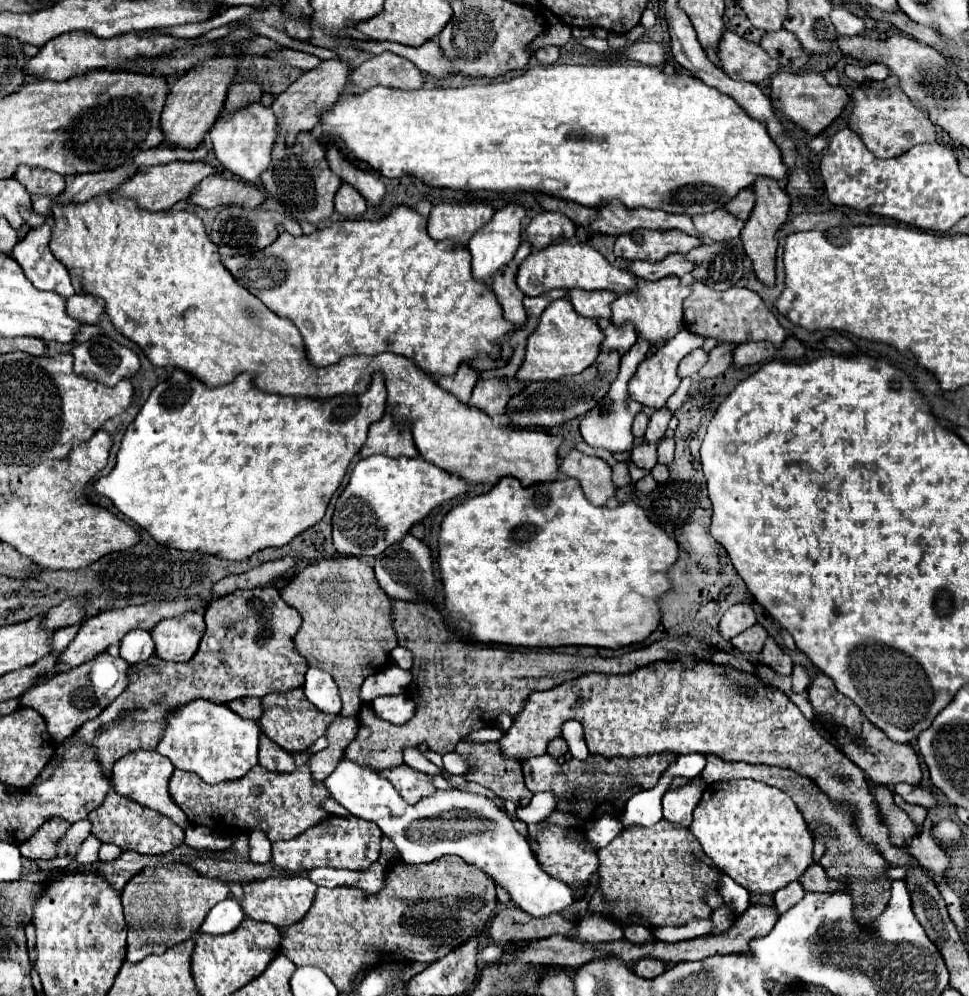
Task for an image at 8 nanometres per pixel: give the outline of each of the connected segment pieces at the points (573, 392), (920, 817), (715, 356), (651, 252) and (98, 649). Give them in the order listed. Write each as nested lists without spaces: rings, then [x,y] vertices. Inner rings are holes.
[[[608,351],[600,353],[598,359],[578,375],[566,375],[556,381],[536,381],[530,383],[520,395],[512,397],[508,403],[508,415],[512,425],[516,427],[556,427],[564,421],[580,417],[588,413],[610,389],[612,381],[618,375],[622,355],[608,355]]]
[[[894,795],[894,801],[896,801],[896,805],[898,805],[898,807],[902,807],[902,809],[912,817],[912,821],[914,821],[918,827],[922,827],[924,819],[926,819],[926,809],[924,809],[924,807],[910,805],[910,803],[906,803],[904,799],[900,799],[900,795]]]
[[[720,343],[718,347],[714,347],[710,351],[710,359],[708,363],[700,369],[698,377],[706,379],[706,377],[716,377],[722,375],[730,365],[732,365],[732,351],[736,349],[736,345],[732,343]]]
[[[632,231],[632,235],[620,235],[614,245],[614,253],[628,261],[660,261],[670,253],[688,253],[702,245],[698,237],[686,235],[684,231]]]
[[[184,599],[184,601],[154,601],[154,603],[146,603],[146,605],[138,605],[138,607],[124,607],[124,609],[114,609],[114,611],[104,611],[96,617],[90,617],[86,619],[74,641],[62,651],[58,653],[60,655],[60,663],[56,663],[56,671],[54,673],[64,673],[64,671],[70,671],[78,665],[82,665],[84,661],[88,663],[90,659],[94,659],[96,655],[104,653],[110,645],[114,643],[120,643],[122,637],[132,631],[132,629],[146,629],[150,631],[158,621],[166,619],[166,617],[176,617],[176,615],[182,615],[184,611],[196,611],[204,605],[204,601],[200,599]]]

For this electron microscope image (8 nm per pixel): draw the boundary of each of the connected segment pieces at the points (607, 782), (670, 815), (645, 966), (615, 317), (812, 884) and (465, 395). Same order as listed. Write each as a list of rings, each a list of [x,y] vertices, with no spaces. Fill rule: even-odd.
[[[670,751],[664,755],[646,755],[640,759],[604,759],[602,755],[588,755],[588,759],[584,761],[570,759],[564,763],[558,763],[554,757],[546,753],[540,757],[526,759],[522,763],[522,771],[528,791],[552,791],[560,801],[560,811],[580,815],[588,823],[602,815],[612,815],[620,819],[620,815],[624,813],[624,803],[628,803],[632,795],[656,787],[660,775],[674,761],[676,755],[672,755]]]
[[[696,777],[696,779],[692,779],[690,785],[666,791],[662,805],[664,805],[664,817],[668,819],[668,823],[676,823],[680,827],[690,827],[692,811],[698,805],[704,787],[706,787],[704,781],[700,777]]]
[[[644,959],[644,961],[634,963],[632,971],[642,979],[654,979],[666,971],[666,965],[662,961],[656,961],[656,959]]]
[[[676,275],[664,277],[660,281],[638,279],[640,287],[636,291],[628,291],[628,295],[618,295],[612,303],[612,321],[616,325],[624,321],[632,321],[640,337],[650,341],[652,345],[660,345],[672,339],[682,329],[682,301],[690,295],[690,287],[684,285]]]
[[[814,863],[808,867],[808,871],[798,879],[804,887],[804,891],[812,891],[812,893],[834,893],[834,891],[840,891],[844,887],[842,881],[834,881],[834,879],[828,879],[826,877],[826,871]]]
[[[462,363],[454,375],[440,377],[438,385],[442,389],[450,391],[452,395],[456,395],[462,403],[468,403],[476,381],[478,381],[478,371],[470,363]]]

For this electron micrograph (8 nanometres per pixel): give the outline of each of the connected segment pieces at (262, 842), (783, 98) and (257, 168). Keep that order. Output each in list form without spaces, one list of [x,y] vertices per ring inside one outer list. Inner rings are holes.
[[[250,831],[250,861],[252,863],[268,863],[272,859],[272,843],[264,835],[264,831]]]
[[[778,73],[772,77],[772,103],[774,107],[786,115],[790,121],[798,123],[804,131],[810,135],[822,133],[848,105],[848,93],[844,87],[832,87],[826,83],[826,79],[818,73],[804,73],[804,75],[794,75],[794,73]]]
[[[260,101],[252,103],[252,107],[244,107],[244,111],[236,111],[236,115],[220,115],[212,125],[210,139],[214,145],[214,153],[218,161],[238,175],[246,183],[258,183],[262,171],[270,165],[270,151],[276,139],[276,117],[270,107],[264,107]]]

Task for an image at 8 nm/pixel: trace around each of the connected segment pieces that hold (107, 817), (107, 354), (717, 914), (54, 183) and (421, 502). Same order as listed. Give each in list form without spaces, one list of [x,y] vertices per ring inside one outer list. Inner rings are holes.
[[[110,791],[104,803],[88,815],[92,823],[92,835],[96,835],[102,843],[114,843],[120,849],[132,849],[142,855],[164,855],[174,851],[184,843],[184,829],[172,823],[168,817],[142,807],[114,791]]]
[[[106,335],[78,343],[72,355],[76,375],[104,383],[106,387],[114,387],[118,381],[130,379],[140,369],[138,355]]]
[[[722,905],[720,909],[716,909],[716,911],[712,913],[712,921],[714,921],[714,931],[712,931],[712,933],[722,933],[722,931],[726,931],[726,929],[732,925],[732,921],[734,921],[732,909],[730,909],[728,905]]]
[[[18,167],[16,177],[20,183],[28,189],[30,195],[60,195],[64,191],[66,183],[64,177],[54,173],[54,171],[44,171],[44,169],[28,169],[28,167]]]
[[[372,455],[366,459],[360,459],[350,475],[350,483],[342,491],[342,495],[336,501],[334,517],[332,517],[332,541],[340,555],[348,557],[376,557],[386,547],[398,543],[404,539],[404,535],[416,525],[422,523],[428,513],[442,505],[448,499],[454,499],[458,495],[468,493],[468,483],[458,473],[448,473],[432,463],[428,463],[422,457],[386,457],[386,455]]]

